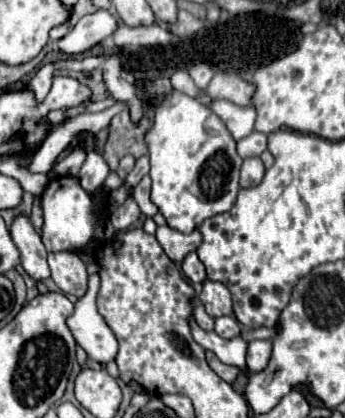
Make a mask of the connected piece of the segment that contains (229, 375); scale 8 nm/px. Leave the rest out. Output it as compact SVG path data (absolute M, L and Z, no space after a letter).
M207 351L207 363L209 363L209 367L223 379L223 381L227 381L227 383L233 383L235 381L235 377L237 377L237 373L239 373L239 369L237 367L231 367L231 365L223 365L211 351Z

